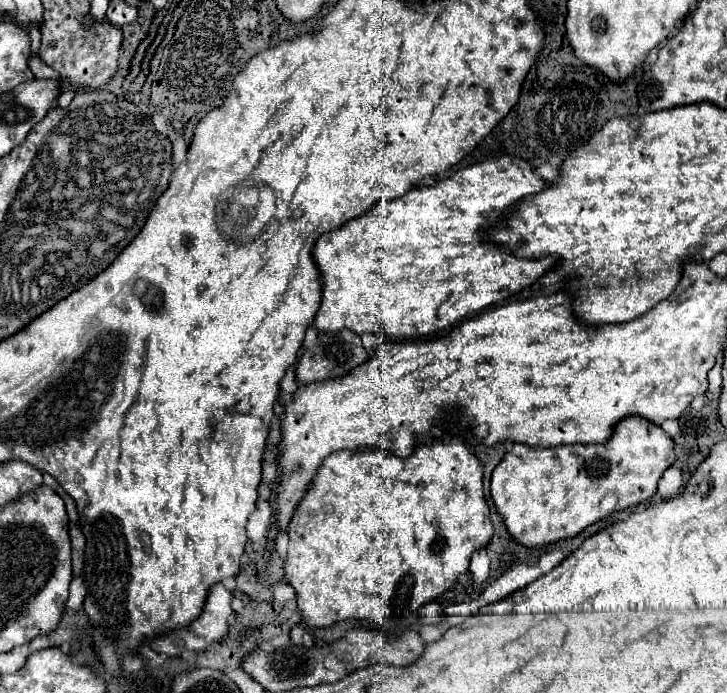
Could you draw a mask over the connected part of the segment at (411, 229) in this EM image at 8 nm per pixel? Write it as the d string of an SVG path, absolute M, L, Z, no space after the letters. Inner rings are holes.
M502 156L468 166L432 186L416 186L396 200L382 200L370 212L350 220L338 230L324 232L312 250L314 264L322 280L322 302L312 326L320 334L344 328L366 334L382 332L389 338L428 336L448 328L468 314L502 302L522 288L542 278L554 264L548 260L522 260L492 246L484 246L480 232L490 224L486 212L502 212L528 194L544 190L548 184L532 174L532 166L516 156Z

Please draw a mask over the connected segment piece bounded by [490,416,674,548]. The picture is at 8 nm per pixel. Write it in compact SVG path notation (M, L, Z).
M628 416L624 422L618 422L612 438L606 444L578 444L546 450L514 444L514 448L502 458L502 462L492 472L490 496L498 516L504 520L504 526L514 538L514 542L524 548L542 548L560 540L574 538L586 526L598 522L602 518L598 504L610 492L618 496L620 510L650 500L656 494L656 484L662 478L664 470L674 464L672 448L672 438L668 438L662 428L638 416Z

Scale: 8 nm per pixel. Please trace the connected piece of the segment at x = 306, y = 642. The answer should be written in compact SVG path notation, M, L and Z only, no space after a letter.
M292 630L290 642L294 646L312 646L312 634L308 630Z

